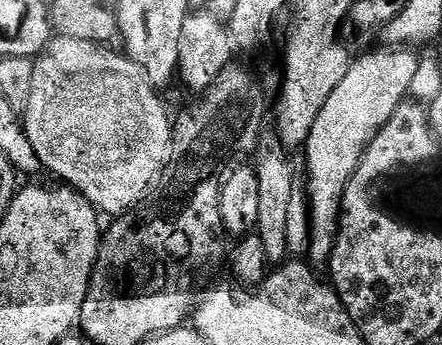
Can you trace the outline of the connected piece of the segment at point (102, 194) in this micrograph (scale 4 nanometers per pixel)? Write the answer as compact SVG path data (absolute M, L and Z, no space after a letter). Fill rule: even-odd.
M56 36L51 40L42 56L35 61L33 91L27 100L25 112L21 117L21 124L24 131L27 132L29 143L33 143L33 151L44 170L48 169L49 172L56 173L60 182L66 183L78 191L90 205L95 206L100 214L122 215L134 210L144 200L142 197L146 195L147 188L158 179L159 172L162 171L163 164L166 163L167 156L171 153L171 125L173 129L173 121L172 118L171 121L167 118L167 109L163 106L162 99L155 94L158 93L156 86L152 85L151 80L148 79L147 72L136 61L132 61L122 52L119 52L120 54L110 53L109 50L110 48L94 45L93 42L85 39Z

